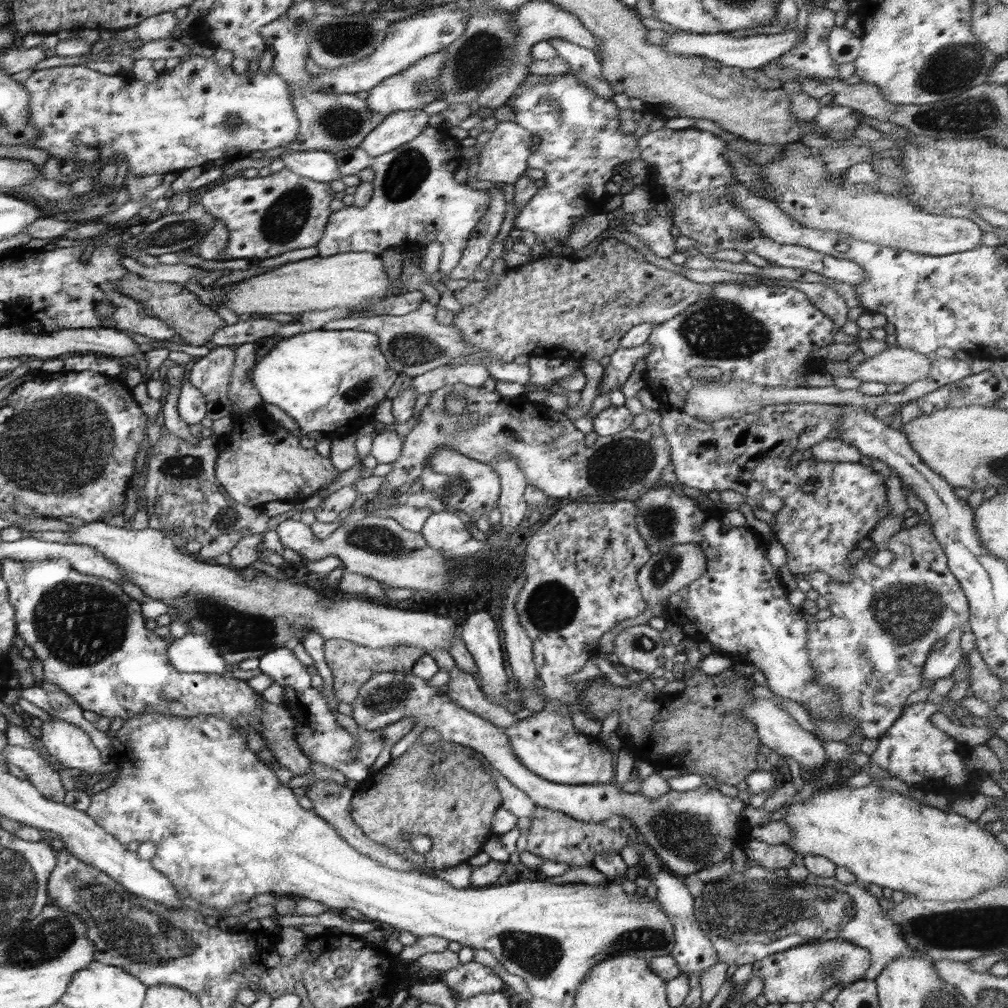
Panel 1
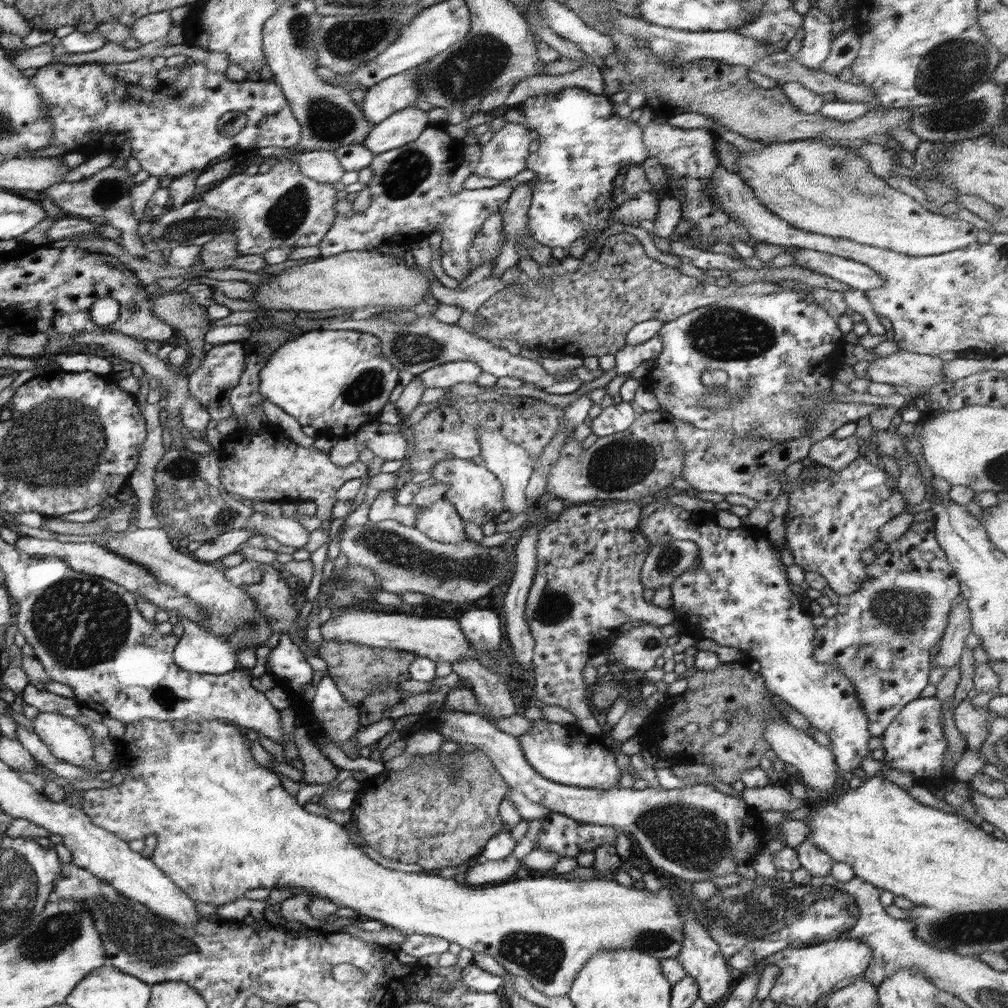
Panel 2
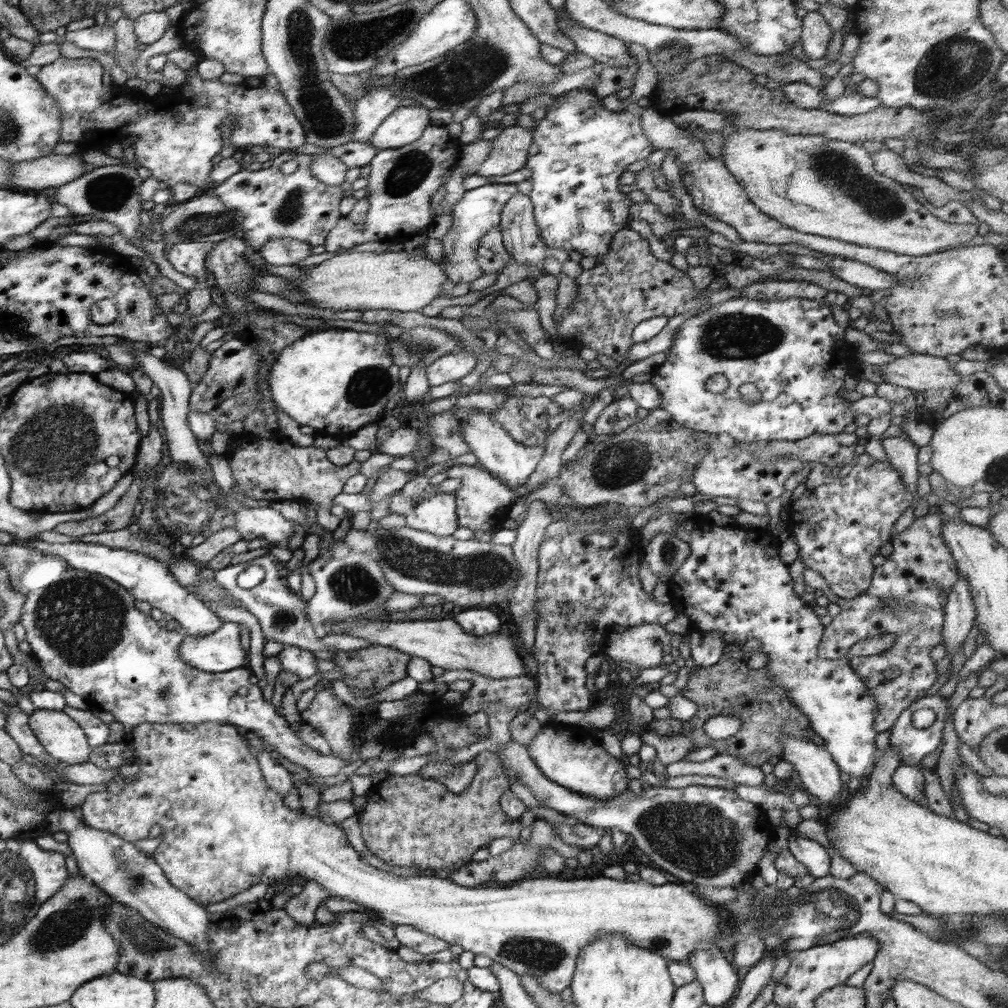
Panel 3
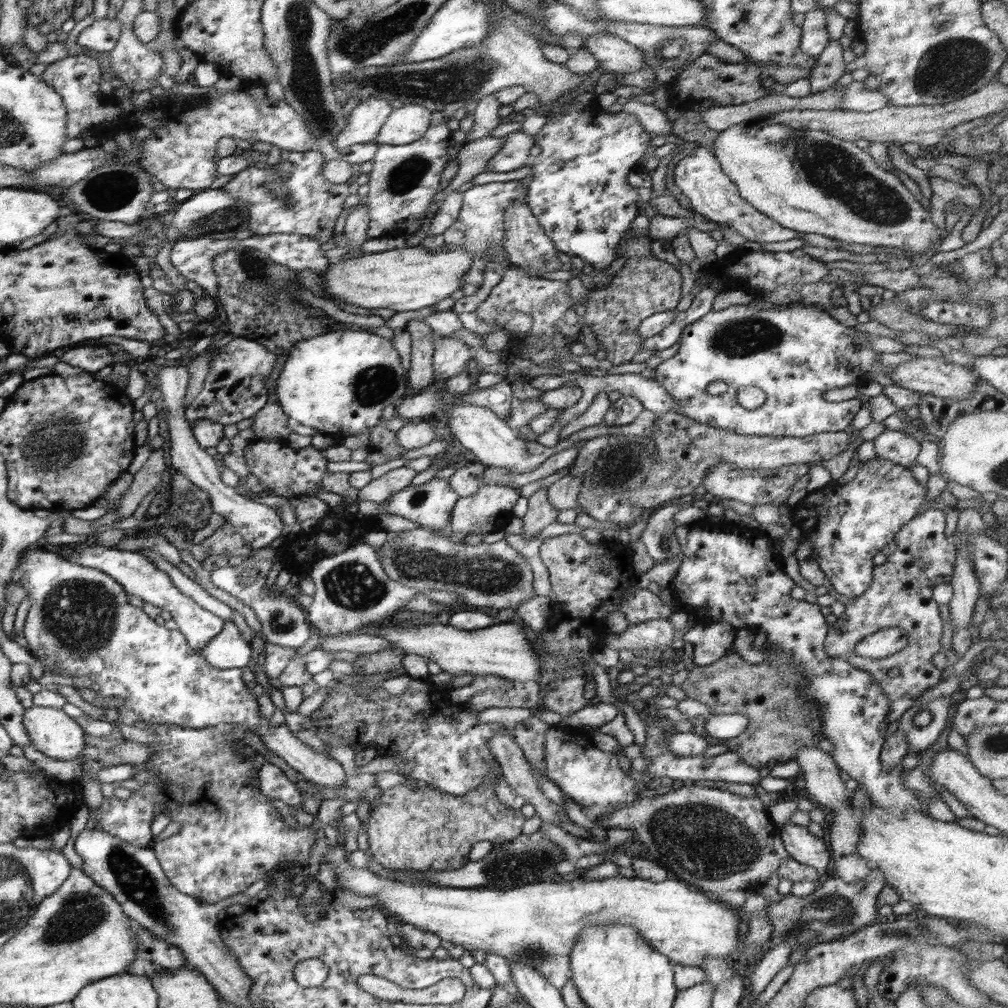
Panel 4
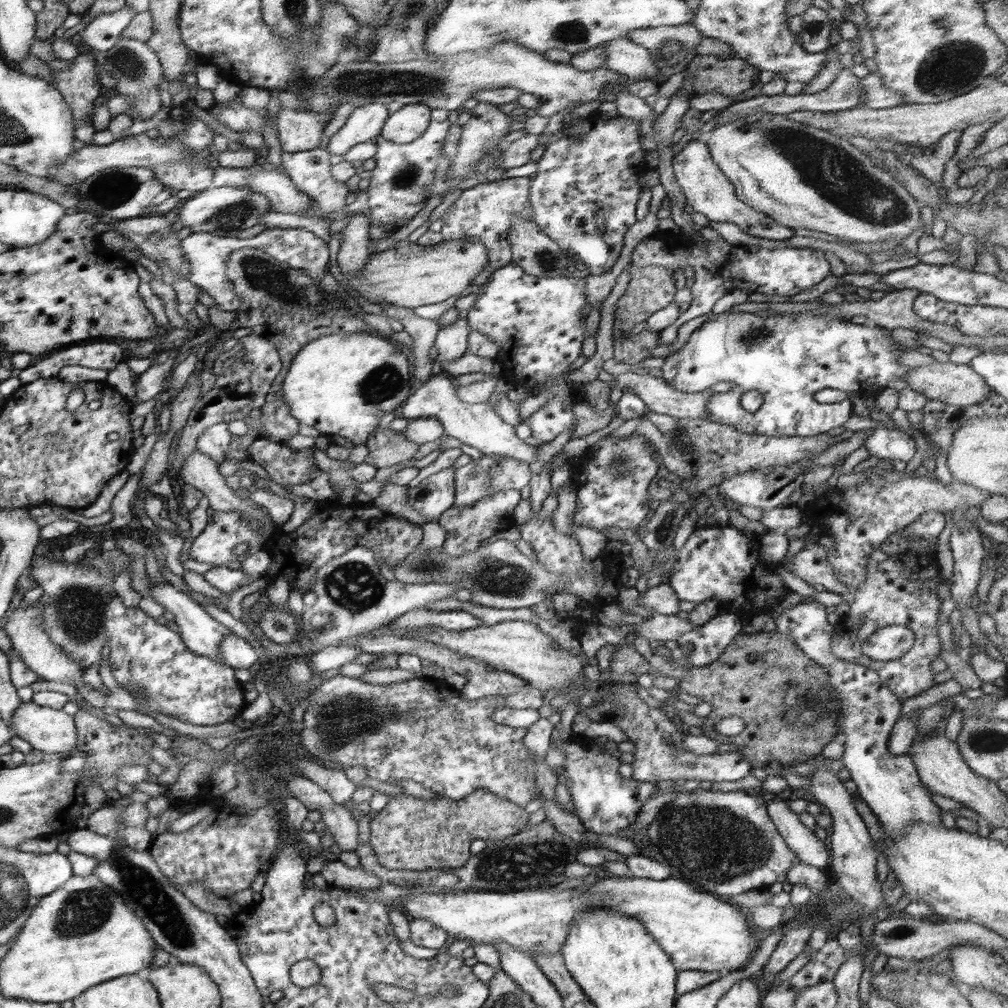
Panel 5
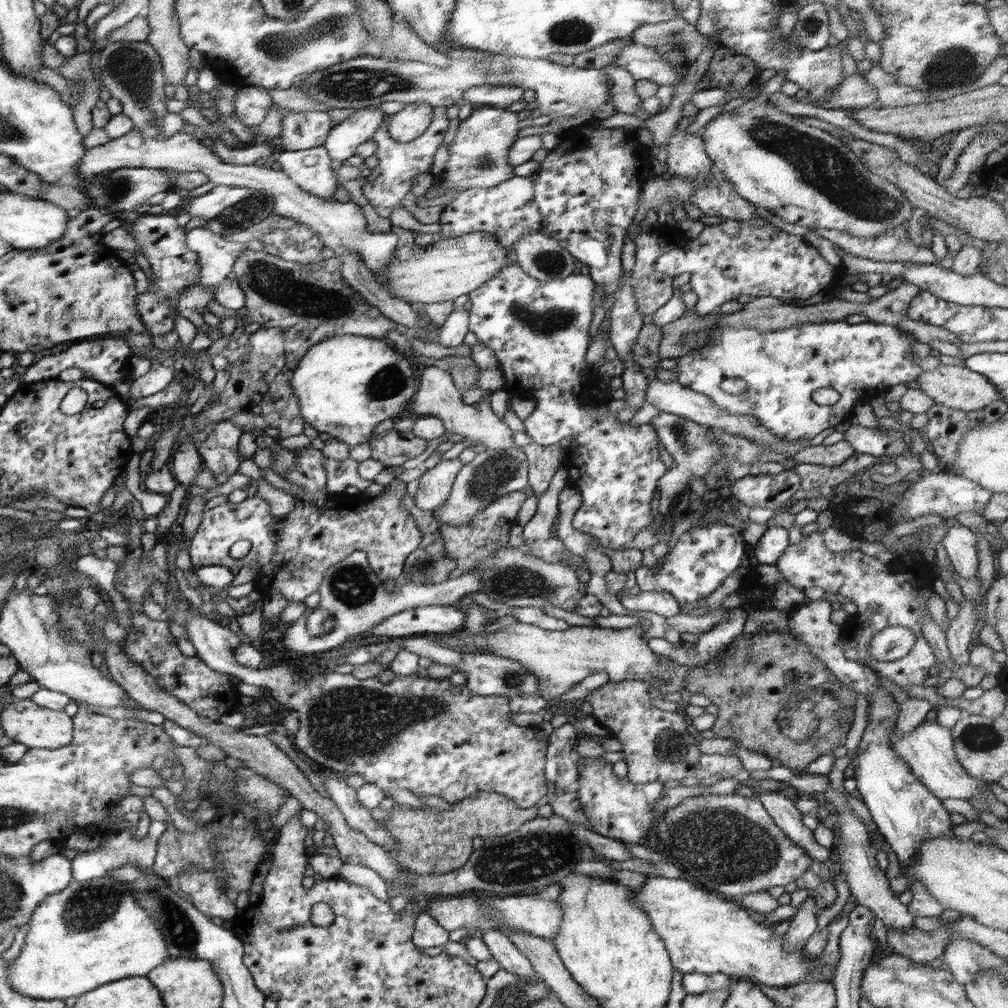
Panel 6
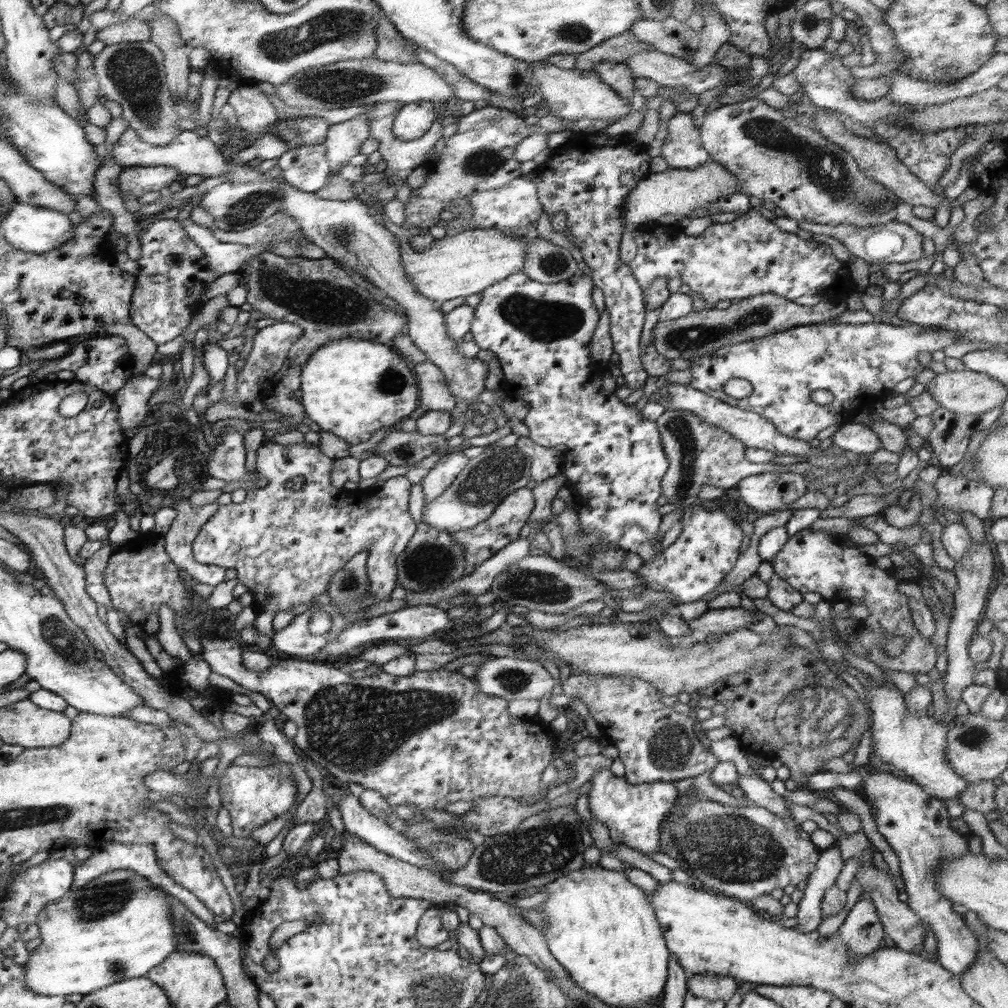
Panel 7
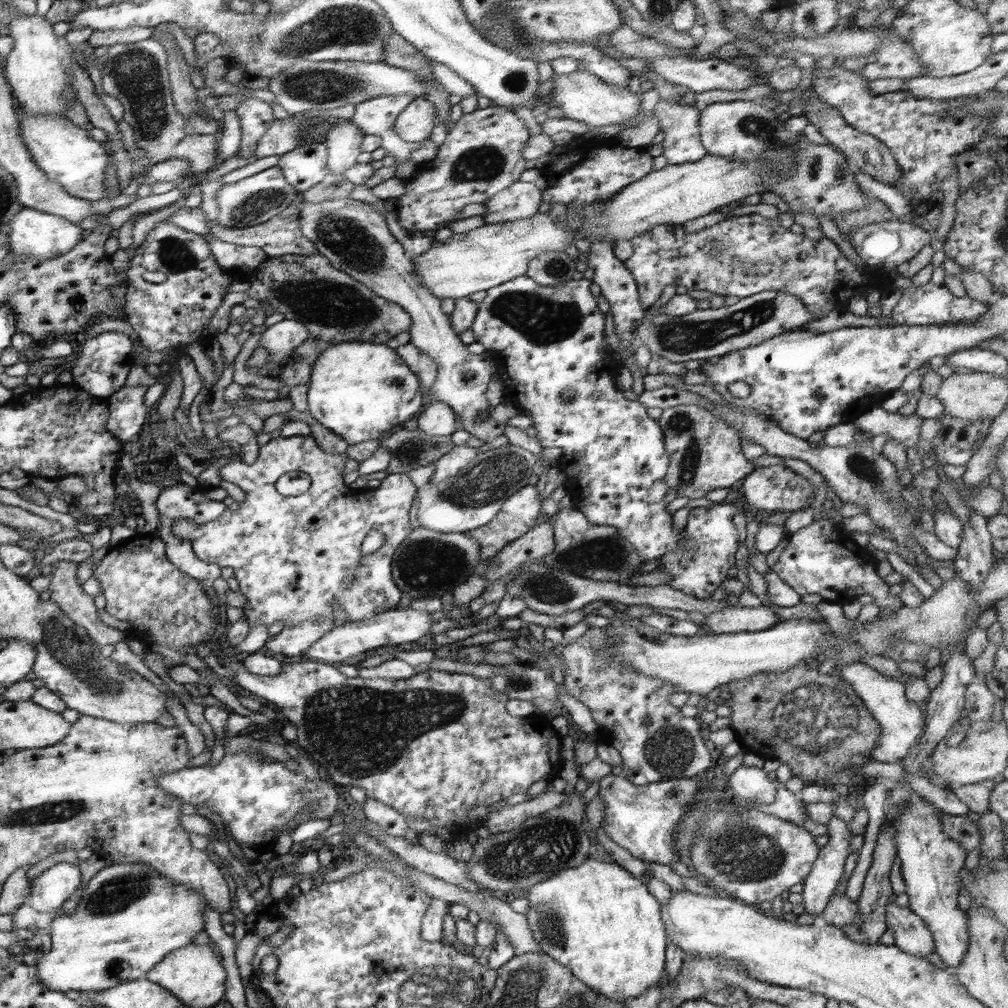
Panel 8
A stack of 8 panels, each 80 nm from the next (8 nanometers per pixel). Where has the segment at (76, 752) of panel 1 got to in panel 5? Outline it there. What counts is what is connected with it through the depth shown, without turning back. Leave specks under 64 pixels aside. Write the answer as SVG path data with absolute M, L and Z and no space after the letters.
M32 701L18 706L12 727L15 736L46 754L74 752L73 748L78 744L77 724L72 716Z

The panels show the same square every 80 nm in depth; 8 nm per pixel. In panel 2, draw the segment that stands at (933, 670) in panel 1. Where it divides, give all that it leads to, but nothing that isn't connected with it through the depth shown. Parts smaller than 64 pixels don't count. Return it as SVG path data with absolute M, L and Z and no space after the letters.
M962 596L956 598L956 604L950 612L950 620L946 626L944 635L940 640L940 651L930 658L929 668L936 666L944 667L946 671L958 665L964 652L964 641L966 637L973 632L972 624L970 624L970 612L968 606Z

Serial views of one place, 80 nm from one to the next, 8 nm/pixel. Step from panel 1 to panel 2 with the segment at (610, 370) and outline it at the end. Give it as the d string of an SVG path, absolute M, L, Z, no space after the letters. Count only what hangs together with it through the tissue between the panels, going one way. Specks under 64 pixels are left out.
M656 335L651 339L637 345L626 345L621 348L615 355L616 366L614 371L617 376L628 375L642 364L642 362L654 359L662 352L664 343L662 339Z

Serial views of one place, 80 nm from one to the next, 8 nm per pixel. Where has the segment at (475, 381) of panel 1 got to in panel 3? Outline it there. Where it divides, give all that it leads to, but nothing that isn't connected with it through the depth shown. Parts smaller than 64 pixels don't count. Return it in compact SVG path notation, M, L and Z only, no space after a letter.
M452 351L434 359L426 368L430 386L459 382L475 368L476 358L466 351Z

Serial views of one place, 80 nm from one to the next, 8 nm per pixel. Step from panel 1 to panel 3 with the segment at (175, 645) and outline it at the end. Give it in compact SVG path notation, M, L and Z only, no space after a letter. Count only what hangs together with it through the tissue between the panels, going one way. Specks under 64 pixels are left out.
M224 623L210 635L198 638L186 636L180 649L181 658L206 672L226 672L247 667L246 652L240 641L239 625Z

